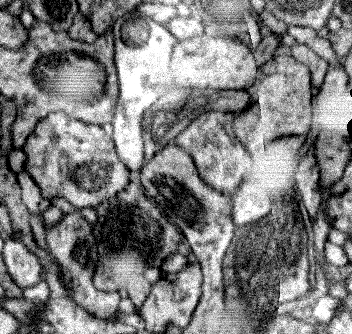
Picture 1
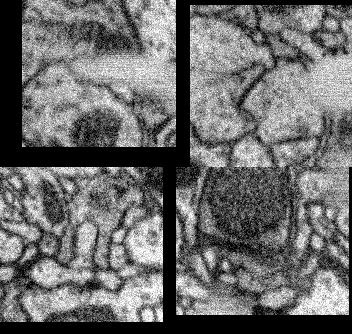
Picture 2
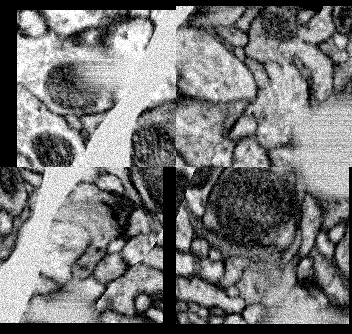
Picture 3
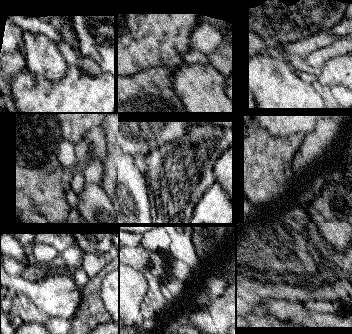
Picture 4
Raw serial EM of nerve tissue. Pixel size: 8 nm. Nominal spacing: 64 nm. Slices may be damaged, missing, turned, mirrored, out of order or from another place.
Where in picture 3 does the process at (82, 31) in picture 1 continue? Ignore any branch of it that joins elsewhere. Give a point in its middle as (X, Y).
(32, 25)

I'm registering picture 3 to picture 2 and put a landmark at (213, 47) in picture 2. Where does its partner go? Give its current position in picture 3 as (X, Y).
(198, 62)

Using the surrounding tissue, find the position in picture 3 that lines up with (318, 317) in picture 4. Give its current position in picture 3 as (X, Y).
(284, 281)

